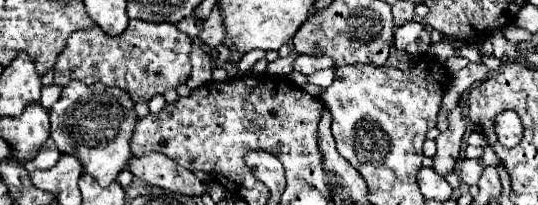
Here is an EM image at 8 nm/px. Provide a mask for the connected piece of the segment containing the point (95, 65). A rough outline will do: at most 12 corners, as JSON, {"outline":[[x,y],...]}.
{"outline":[[130,21],[70,35],[54,83],[100,81],[134,103],[186,83],[192,39]]}

